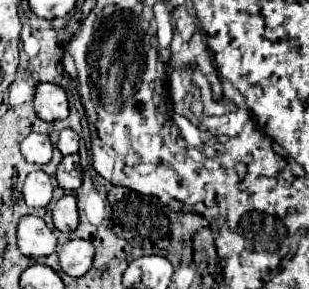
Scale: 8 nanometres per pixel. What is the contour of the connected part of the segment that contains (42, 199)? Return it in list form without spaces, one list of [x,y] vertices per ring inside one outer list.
[[[43,170],[31,172],[31,174],[25,178],[23,198],[25,198],[25,204],[27,204],[27,206],[35,206],[35,208],[47,206],[47,204],[51,202],[51,196],[53,196],[51,178],[49,178]]]

